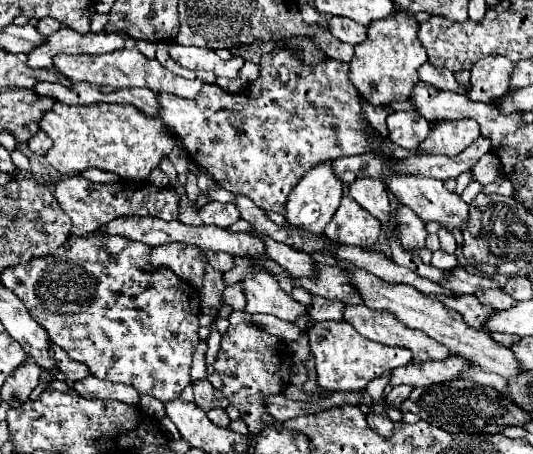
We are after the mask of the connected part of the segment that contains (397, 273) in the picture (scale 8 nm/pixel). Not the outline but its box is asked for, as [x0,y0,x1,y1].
[332,245,452,295]

